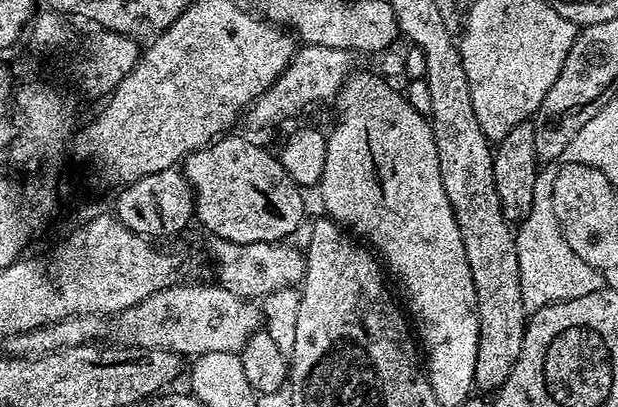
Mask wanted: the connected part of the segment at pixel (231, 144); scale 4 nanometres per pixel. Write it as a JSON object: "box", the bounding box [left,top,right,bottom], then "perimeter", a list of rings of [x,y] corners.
{"box":[183,135,305,243],"perimeter":[[[222,135],[217,140],[190,153],[183,162],[183,174],[193,187],[195,217],[206,229],[206,234],[222,237],[231,243],[255,243],[256,241],[284,242],[301,225],[305,217],[305,197],[302,186],[261,145],[245,137]]]}

